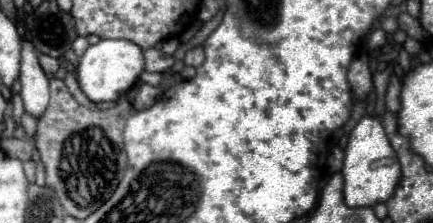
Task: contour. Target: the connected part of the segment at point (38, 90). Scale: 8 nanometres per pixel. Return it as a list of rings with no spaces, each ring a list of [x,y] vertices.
[[[22,39],[22,67],[20,67],[20,83],[22,83],[22,101],[26,113],[40,117],[48,107],[48,77],[44,75],[38,63],[38,51],[28,41]]]

